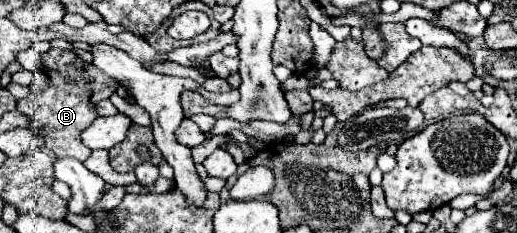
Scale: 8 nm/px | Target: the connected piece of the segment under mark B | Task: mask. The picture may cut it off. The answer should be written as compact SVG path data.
M45 52L41 60L45 74L49 76L49 88L43 92L39 88L31 88L31 94L25 100L17 100L17 108L33 118L33 128L43 136L47 148L51 148L57 158L75 158L85 162L91 156L91 150L81 142L81 132L97 118L95 102L109 98L119 84L81 58L77 58L75 64L75 54Z

